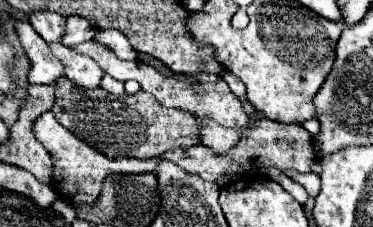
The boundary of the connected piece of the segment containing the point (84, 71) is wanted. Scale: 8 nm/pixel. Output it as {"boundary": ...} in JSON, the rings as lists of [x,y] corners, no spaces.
{"boundary":[[[50,45],[50,49],[60,57],[60,61],[64,61],[64,67],[66,67],[66,77],[78,85],[78,87],[86,87],[86,89],[94,89],[100,85],[100,79],[104,75],[104,71],[100,69],[100,65],[74,51],[72,47],[66,47],[66,45]]]}

